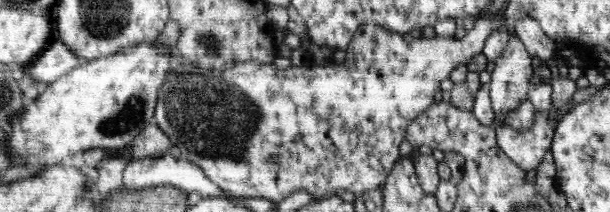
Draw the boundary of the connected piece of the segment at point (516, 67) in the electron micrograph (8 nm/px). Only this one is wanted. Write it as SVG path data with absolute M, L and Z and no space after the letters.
M516 34L509 36L504 52L495 59L491 73L489 98L492 101L494 128L504 127L502 110L514 110L531 92L533 56Z

